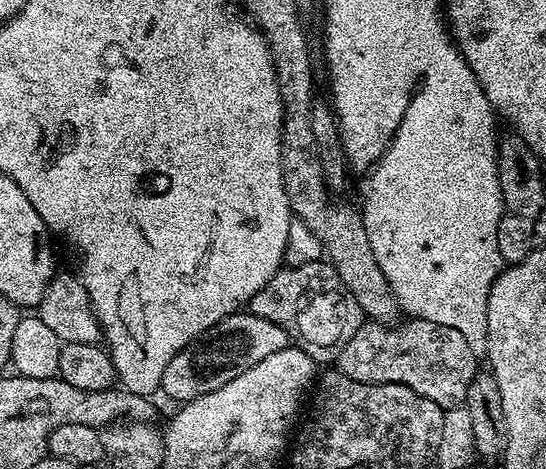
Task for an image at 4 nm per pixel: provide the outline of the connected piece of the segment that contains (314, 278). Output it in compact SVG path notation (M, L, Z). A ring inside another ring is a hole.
M323 259L296 267L281 267L261 292L250 298L246 308L251 315L282 326L289 341L320 366L324 366L327 360L328 363L335 361L342 346L346 346L366 322L362 306L354 302L332 265Z

